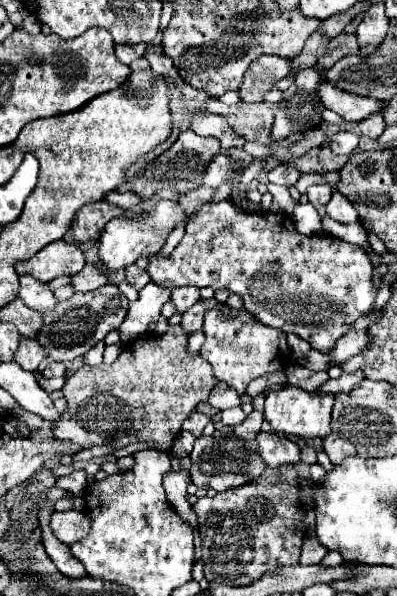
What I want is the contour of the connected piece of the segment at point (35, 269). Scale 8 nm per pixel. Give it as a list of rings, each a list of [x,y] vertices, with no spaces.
[[[54,241],[46,245],[40,253],[36,253],[28,261],[16,263],[16,273],[28,273],[40,283],[48,283],[62,275],[74,275],[84,267],[84,253],[78,245],[66,241]]]

